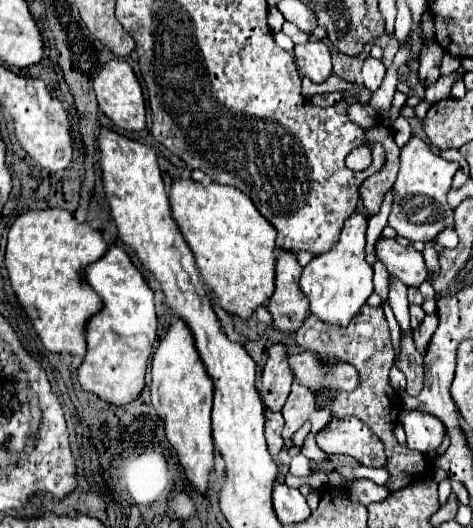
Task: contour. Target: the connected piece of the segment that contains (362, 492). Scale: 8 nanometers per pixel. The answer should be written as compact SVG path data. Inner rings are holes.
M353 480L351 488L349 488L349 494L353 500L361 502L361 504L371 504L371 502L381 502L385 500L391 492L387 486L377 486L375 482L371 480Z

